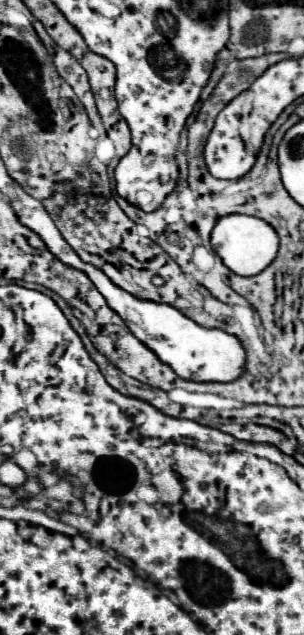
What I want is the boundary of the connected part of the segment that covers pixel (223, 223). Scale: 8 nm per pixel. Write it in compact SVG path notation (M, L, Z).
M228 214L218 220L212 230L212 246L222 262L238 276L256 276L272 264L278 254L278 234L262 218L248 214Z

